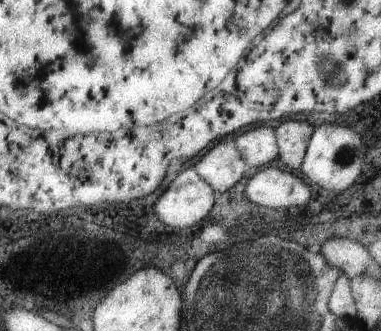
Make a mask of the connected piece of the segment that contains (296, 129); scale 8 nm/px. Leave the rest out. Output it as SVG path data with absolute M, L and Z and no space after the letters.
M290 120L278 128L281 160L292 170L300 170L310 144L314 126L308 122Z

